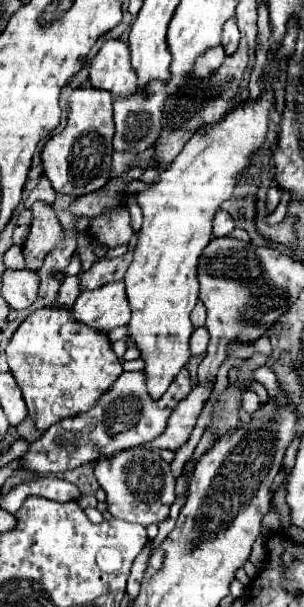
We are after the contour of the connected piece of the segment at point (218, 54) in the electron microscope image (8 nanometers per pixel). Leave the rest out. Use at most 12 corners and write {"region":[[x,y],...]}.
{"region":[[224,47],[202,55],[194,65],[196,77],[210,77],[226,57]]}

